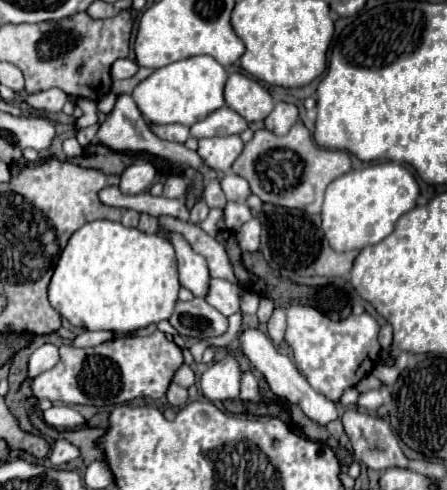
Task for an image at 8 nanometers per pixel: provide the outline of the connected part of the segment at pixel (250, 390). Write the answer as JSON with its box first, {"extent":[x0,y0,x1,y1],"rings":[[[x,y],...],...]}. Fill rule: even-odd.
{"extent":[241,372,259,400],"rings":[[[251,372],[243,374],[243,382],[241,382],[241,400],[255,400],[259,396],[259,386],[257,386],[257,378]]]}

